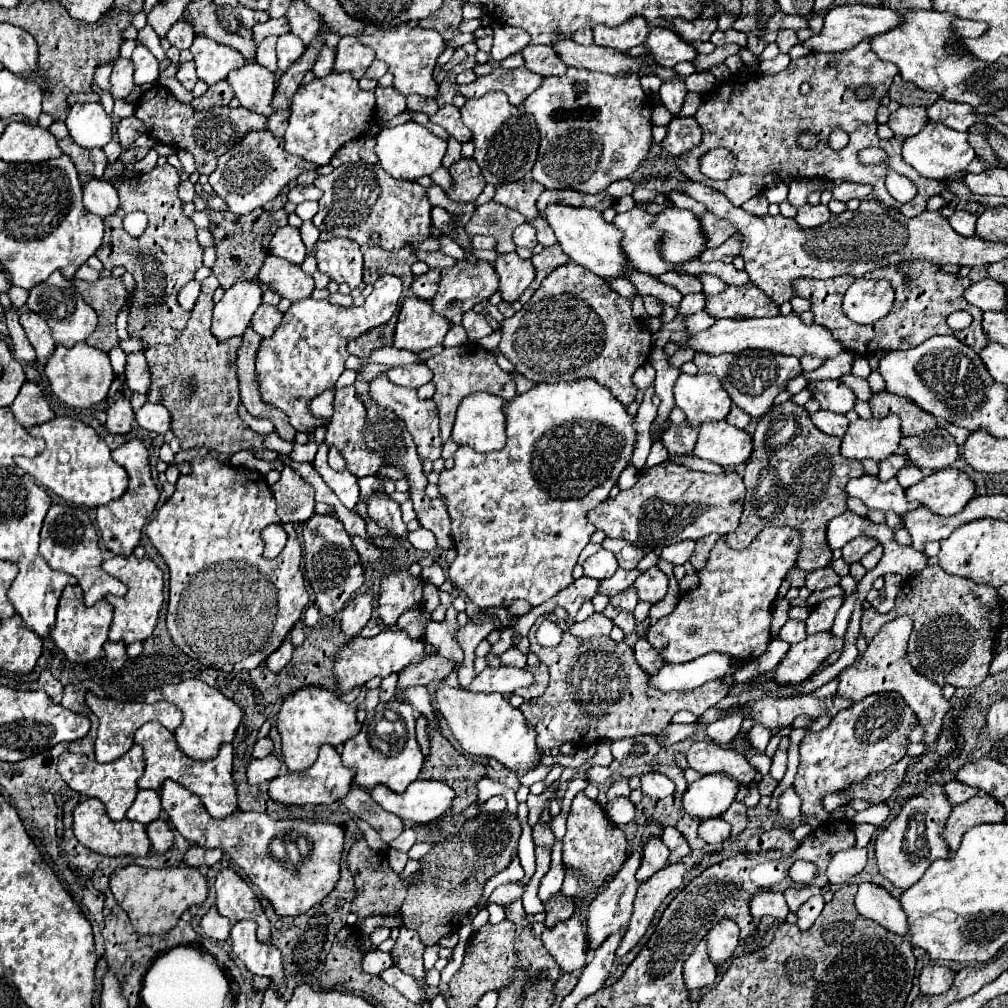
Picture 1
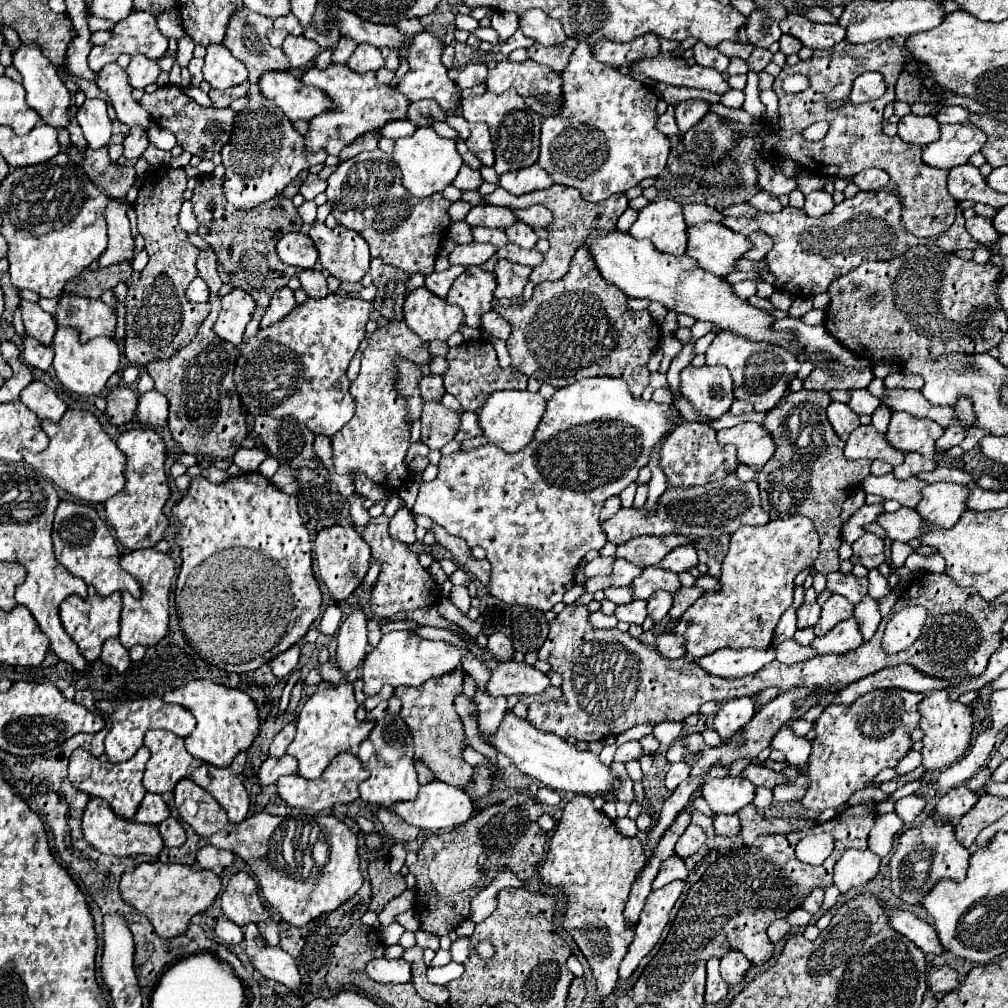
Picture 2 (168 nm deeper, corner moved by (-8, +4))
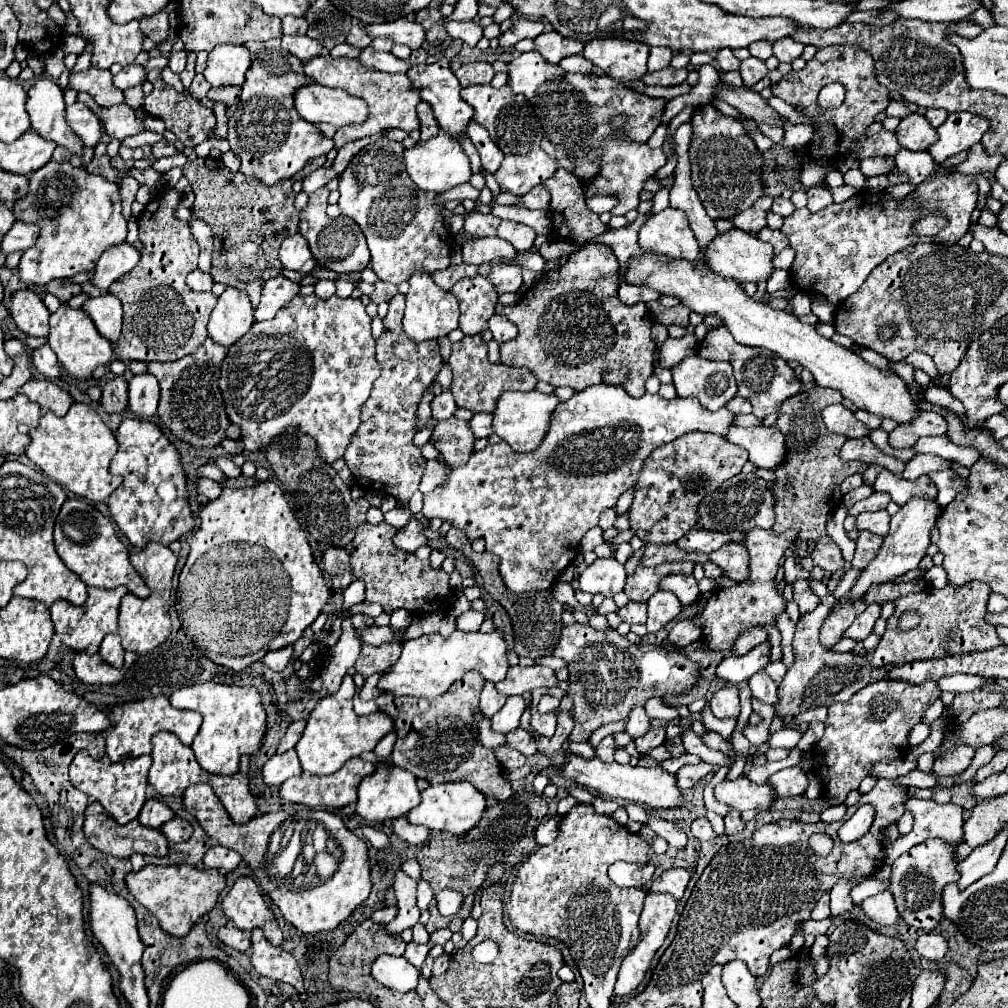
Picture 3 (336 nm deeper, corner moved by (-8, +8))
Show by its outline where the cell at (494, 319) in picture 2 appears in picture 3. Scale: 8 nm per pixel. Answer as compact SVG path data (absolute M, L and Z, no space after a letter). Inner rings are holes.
M493 314L489 318L489 330L493 334L493 340L499 342L499 344L517 338L517 326L511 324L505 316L499 316L499 314Z

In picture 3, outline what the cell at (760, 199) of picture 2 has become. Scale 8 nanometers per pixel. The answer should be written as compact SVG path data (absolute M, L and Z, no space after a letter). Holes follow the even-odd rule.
M777 196L775 202L773 202L773 206L771 206L771 212L775 212L775 214L779 214L779 216L785 218L787 214L795 212L795 206L791 204L791 200L785 200L783 196Z

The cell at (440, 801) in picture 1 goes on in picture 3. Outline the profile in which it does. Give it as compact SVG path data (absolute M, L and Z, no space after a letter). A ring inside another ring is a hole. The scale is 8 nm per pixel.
M447 782L433 784L421 792L421 804L407 816L411 824L421 824L435 832L449 832L455 838L463 838L481 818L487 798L469 782Z

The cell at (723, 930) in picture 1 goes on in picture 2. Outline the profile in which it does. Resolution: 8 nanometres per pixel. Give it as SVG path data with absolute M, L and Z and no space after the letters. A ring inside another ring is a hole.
M727 950L727 954L721 958L721 976L727 984L735 984L743 978L749 966L751 962L743 954L739 954L737 950Z

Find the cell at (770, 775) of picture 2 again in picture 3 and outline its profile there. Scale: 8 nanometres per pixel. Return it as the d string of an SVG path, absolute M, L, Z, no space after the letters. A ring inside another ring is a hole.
M793 766L793 768L783 768L779 772L775 772L769 782L775 786L777 794L781 798L785 796L801 796L807 788L807 774L799 768L799 766Z

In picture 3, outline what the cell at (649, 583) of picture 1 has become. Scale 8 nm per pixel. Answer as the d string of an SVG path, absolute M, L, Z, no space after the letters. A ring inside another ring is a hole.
M663 590L653 594L647 604L649 604L649 620L647 620L645 628L647 628L647 632L653 632L653 634L659 632L671 620L675 620L683 610L683 606L675 598L675 594L663 592Z

